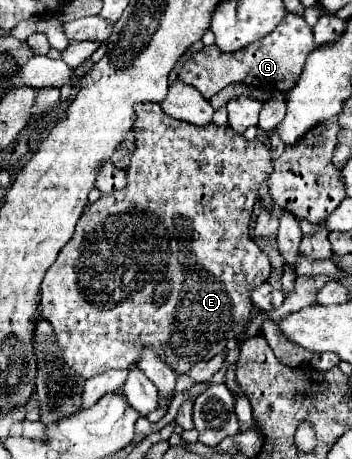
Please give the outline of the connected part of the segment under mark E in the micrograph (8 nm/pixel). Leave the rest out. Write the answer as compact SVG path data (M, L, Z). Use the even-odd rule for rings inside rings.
M137 104L135 108L135 150L131 156L131 164L127 168L129 182L123 190L113 194L103 194L97 202L87 204L85 212L81 214L75 234L71 240L61 248L61 254L57 262L47 270L45 280L41 284L41 314L45 320L51 322L59 348L63 352L65 362L83 378L91 378L97 374L103 374L111 368L127 368L137 362L137 350L139 346L153 346L155 352L165 360L173 372L185 374L191 366L195 366L201 360L215 358L217 354L225 352L225 344L231 338L241 338L247 330L247 324L251 320L251 298L249 292L263 284L269 278L271 266L269 258L263 254L263 250L251 240L249 236L249 222L253 214L253 204L257 200L257 188L263 180L269 178L273 164L271 164L271 150L261 144L259 140L245 140L241 134L234 132L229 126L218 126L211 122L205 126L191 126L187 122L175 120L169 114L165 114L159 104Z

